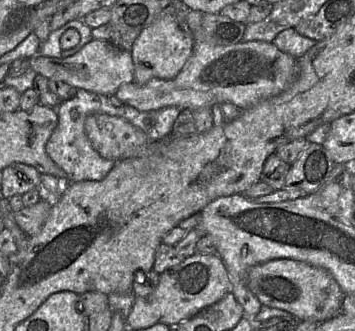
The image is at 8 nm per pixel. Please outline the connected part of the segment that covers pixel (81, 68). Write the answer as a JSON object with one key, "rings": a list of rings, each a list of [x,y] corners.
{"rings":[[[93,39],[76,54],[67,58],[51,58],[40,55],[29,59],[30,69],[46,79],[63,81],[76,89],[110,96],[123,84],[133,82],[134,64],[131,51],[123,50],[107,40]]]}

